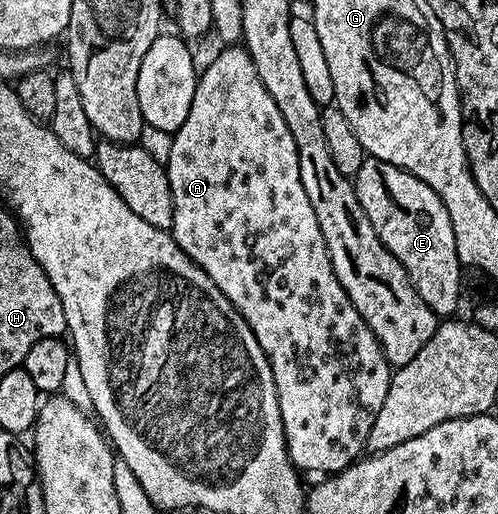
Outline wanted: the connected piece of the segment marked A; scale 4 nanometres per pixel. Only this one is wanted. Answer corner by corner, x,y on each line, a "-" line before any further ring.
236,43
229,44
205,69
203,66
202,72
196,78
190,115
186,115
186,123
182,123
180,130
172,134
170,159
166,168
170,195
174,199
174,223
170,230
172,238
193,263
202,267
202,271
206,271
210,279
214,279
218,291
222,291
222,295
226,295
230,303
234,303
234,307
246,319
250,331
254,331
254,339
258,339
270,363
270,371
274,375
288,457
297,470
305,474
306,472
320,473
316,475
341,473
365,452
370,427
374,427
374,415
378,415
382,402
386,400
386,391
390,387
393,370
388,360
384,358
378,339
370,331
362,315
358,315
354,303
350,303
350,295
346,295
342,283
338,283
338,275
334,275
326,239
322,235
322,227
318,227
318,215
314,215
314,207
310,207
310,195
306,195
306,187
302,187
302,171
298,167
298,147
294,143
294,135
290,135
290,127
286,127
286,119
282,119
282,111
278,111
278,103
270,99
270,91
266,91
262,79
258,79
254,59
250,59
247,49

